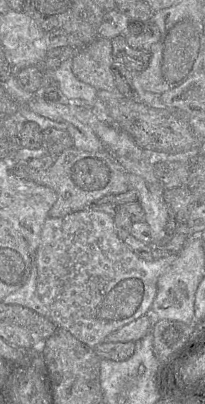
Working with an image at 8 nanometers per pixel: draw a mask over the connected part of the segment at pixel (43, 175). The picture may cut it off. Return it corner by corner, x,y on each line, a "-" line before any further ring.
71,147
56,155
49,169
34,170
26,164
26,171
30,181
48,187
56,193
57,200
49,210
51,218
85,210
103,196
122,194
131,189
126,171
107,151
85,152

